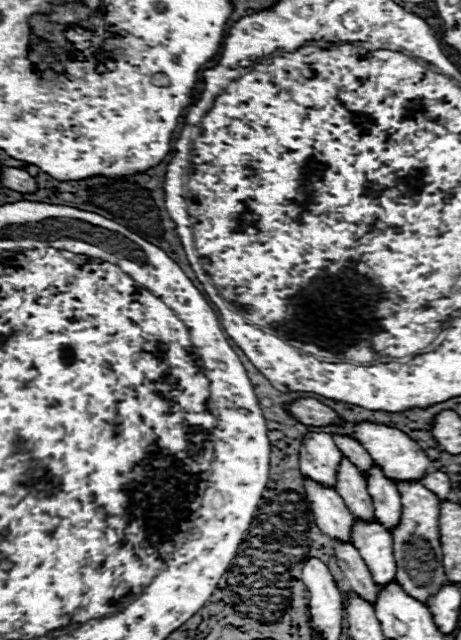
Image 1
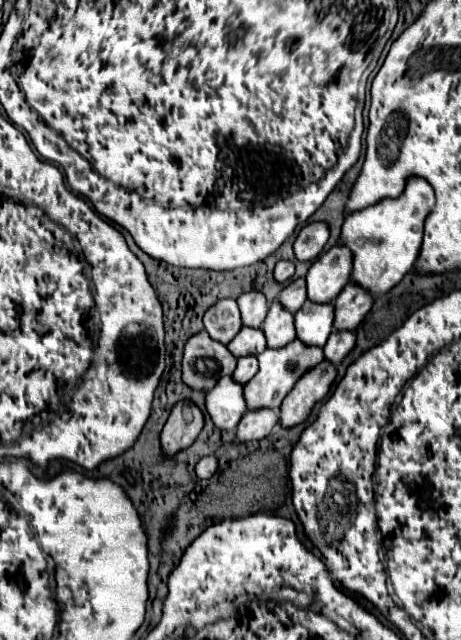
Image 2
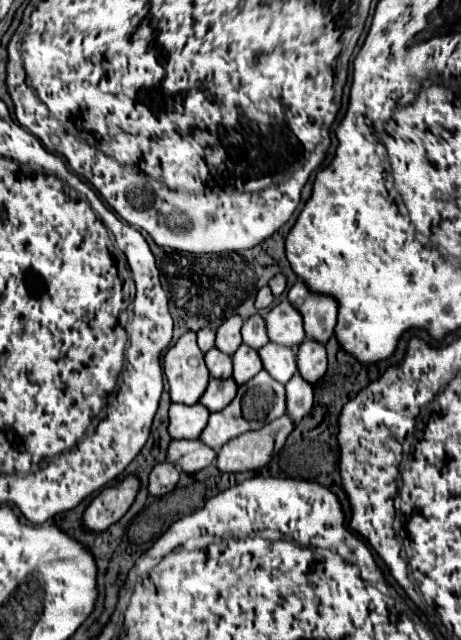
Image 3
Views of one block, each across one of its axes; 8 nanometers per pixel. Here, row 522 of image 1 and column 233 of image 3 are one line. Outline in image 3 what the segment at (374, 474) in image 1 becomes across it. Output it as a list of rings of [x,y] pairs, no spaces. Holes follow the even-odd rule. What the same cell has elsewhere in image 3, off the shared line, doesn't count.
[[[232,378],[228,380],[210,380],[206,392],[200,398],[200,404],[206,406],[210,412],[216,410],[224,410],[224,406],[228,406],[228,402],[232,402],[232,398],[236,396],[236,382]]]

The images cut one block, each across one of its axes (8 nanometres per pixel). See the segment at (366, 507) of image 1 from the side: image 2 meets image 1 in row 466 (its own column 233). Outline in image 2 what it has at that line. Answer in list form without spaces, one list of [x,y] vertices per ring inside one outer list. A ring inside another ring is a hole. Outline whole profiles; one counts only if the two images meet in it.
[[[242,328],[236,338],[226,346],[236,358],[240,356],[258,356],[266,348],[266,338],[262,330],[254,328]]]

